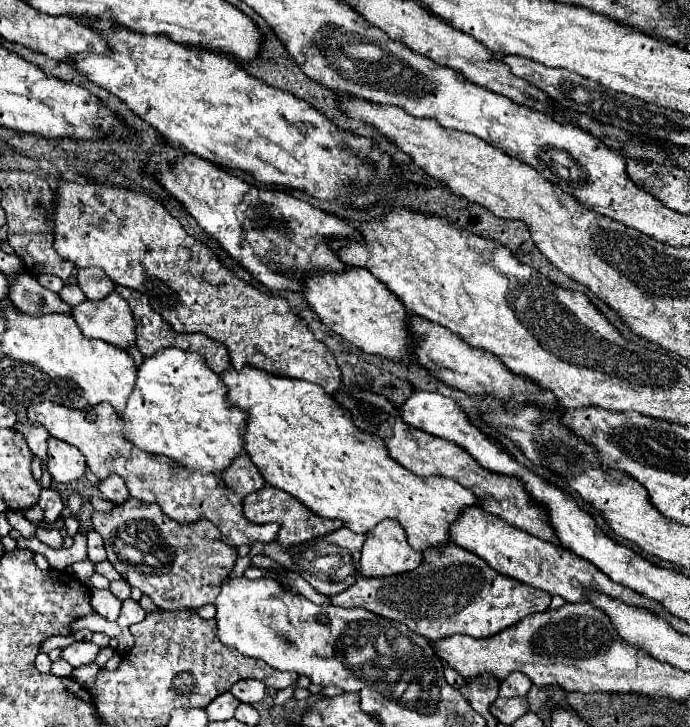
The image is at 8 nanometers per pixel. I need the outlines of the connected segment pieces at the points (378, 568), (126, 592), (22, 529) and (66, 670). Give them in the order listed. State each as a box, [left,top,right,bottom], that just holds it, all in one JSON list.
[[360,520,422,578],[110,580,130,600],[6,510,34,538],[51,659,74,677]]

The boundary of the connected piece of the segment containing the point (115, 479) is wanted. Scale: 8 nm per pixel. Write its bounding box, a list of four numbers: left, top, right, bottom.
[98,474,130,504]

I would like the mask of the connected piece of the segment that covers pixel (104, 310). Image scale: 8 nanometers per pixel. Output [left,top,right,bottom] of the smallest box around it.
[74,292,136,350]

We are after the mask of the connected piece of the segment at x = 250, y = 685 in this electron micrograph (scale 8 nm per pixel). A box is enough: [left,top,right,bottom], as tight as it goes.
[230,680,266,704]

